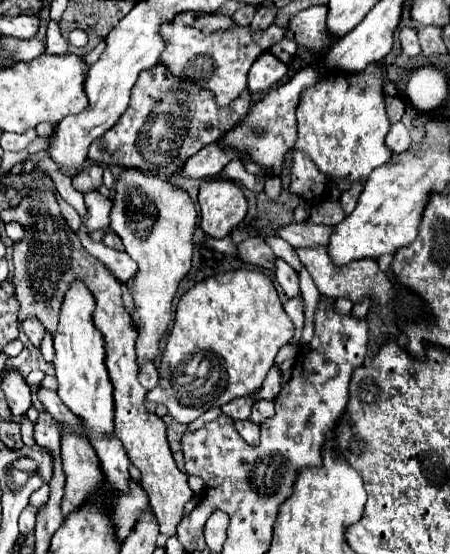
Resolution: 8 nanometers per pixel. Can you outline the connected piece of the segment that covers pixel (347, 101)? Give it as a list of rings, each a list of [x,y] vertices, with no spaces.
[[[373,64],[363,72],[357,74],[337,74],[331,80],[317,84],[317,88],[307,88],[301,94],[301,102],[297,106],[297,124],[299,124],[299,138],[295,150],[301,150],[311,156],[319,172],[329,178],[345,178],[349,184],[365,182],[369,172],[377,166],[389,164],[393,152],[385,146],[385,134],[389,132],[389,120],[385,114],[383,104],[383,72]]]

